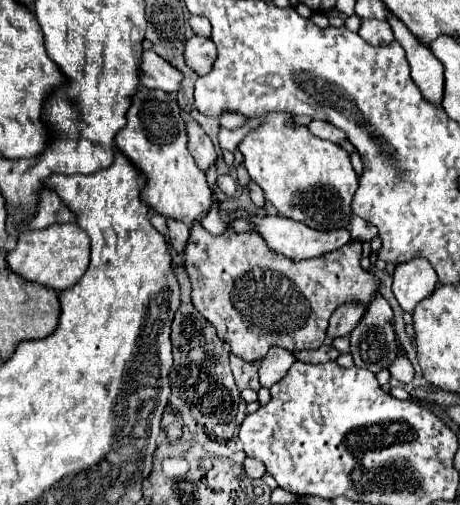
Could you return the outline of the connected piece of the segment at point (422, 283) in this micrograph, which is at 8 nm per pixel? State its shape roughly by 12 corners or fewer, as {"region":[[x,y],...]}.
{"region":[[427,259],[395,265],[393,293],[403,311],[433,293],[439,279]]}

